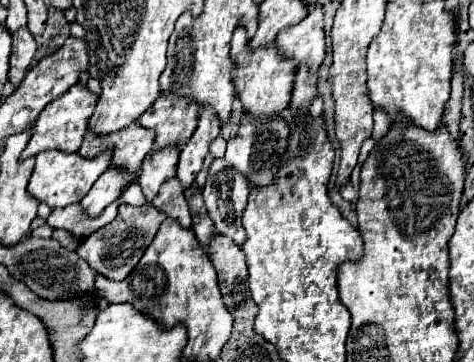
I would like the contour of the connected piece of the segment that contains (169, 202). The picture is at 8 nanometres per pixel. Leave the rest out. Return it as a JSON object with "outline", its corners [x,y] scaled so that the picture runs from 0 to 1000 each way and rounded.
{"outline":[[[357,494],[357,500],[348,500],[348,511],[340,511],[331,544],[323,550],[323,572],[344,583],[352,599],[373,605],[373,616],[382,627],[390,627],[390,633],[403,627],[399,572],[386,544],[386,511],[378,506],[378,494]]]}

